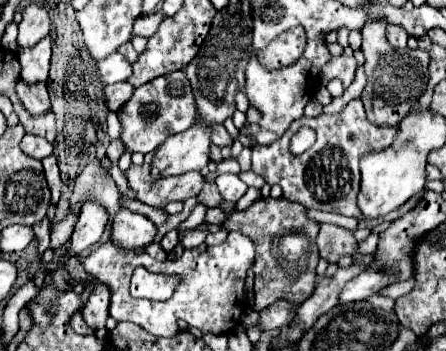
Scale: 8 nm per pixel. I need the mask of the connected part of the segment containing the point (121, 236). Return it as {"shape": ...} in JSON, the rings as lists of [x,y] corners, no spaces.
{"shape":[[[122,209],[116,217],[114,217],[114,225],[112,225],[112,239],[124,249],[124,251],[134,251],[140,245],[148,245],[152,243],[152,237],[156,235],[156,225],[140,215],[140,213],[132,213],[128,209]]]}

